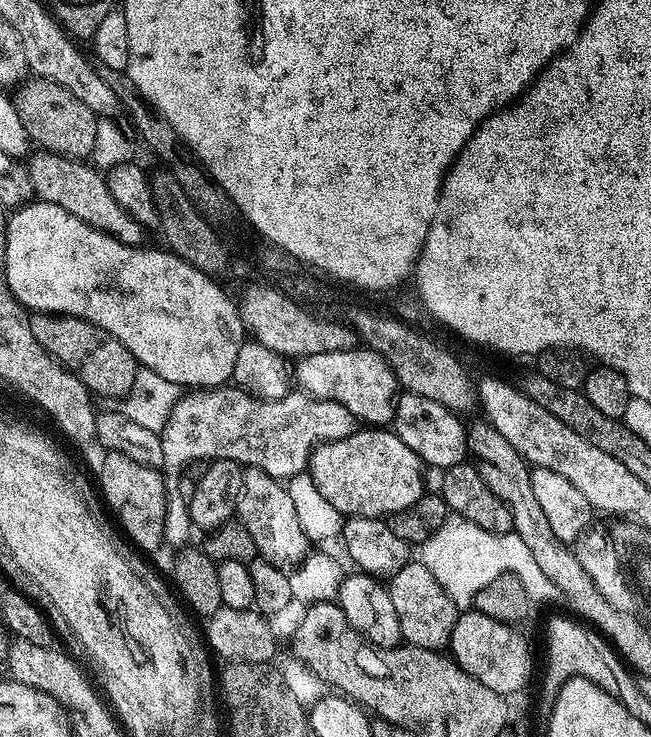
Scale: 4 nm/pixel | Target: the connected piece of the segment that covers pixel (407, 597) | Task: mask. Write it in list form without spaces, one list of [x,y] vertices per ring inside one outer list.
[[[409,562],[398,574],[387,581],[386,587],[401,623],[403,639],[413,648],[444,650],[449,647],[452,631],[456,625],[456,603],[445,594],[444,587],[419,562]]]

